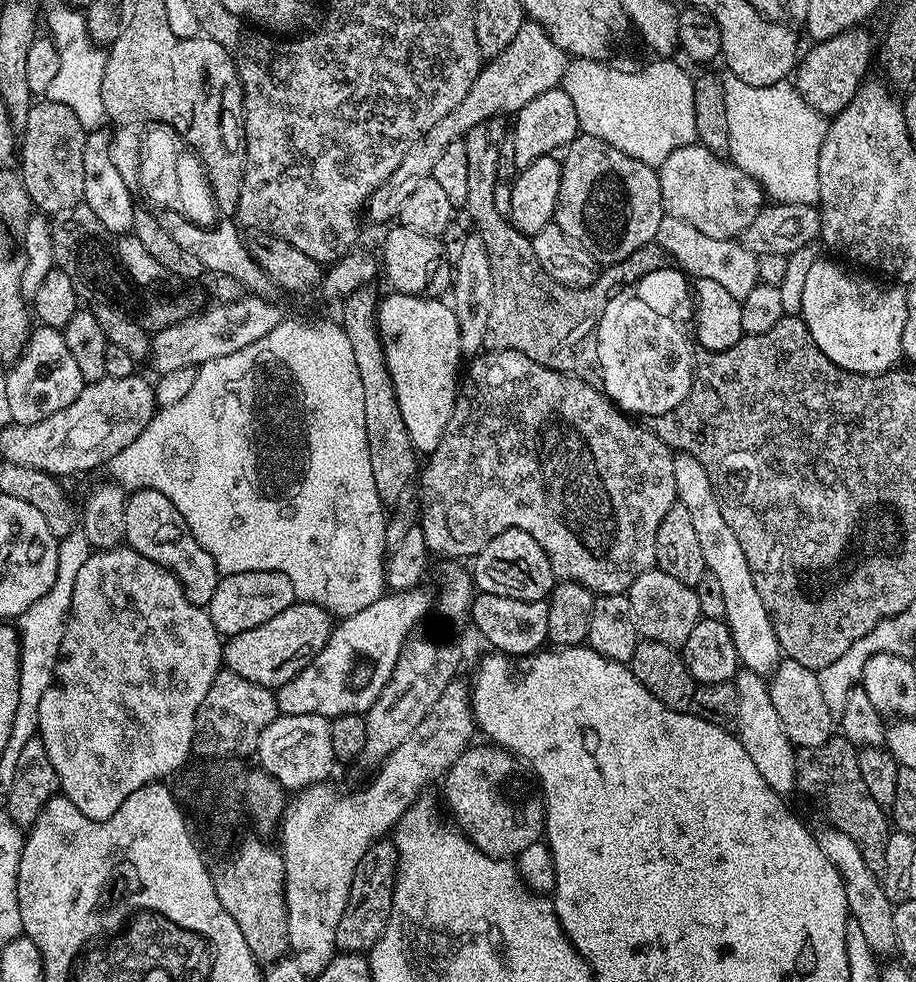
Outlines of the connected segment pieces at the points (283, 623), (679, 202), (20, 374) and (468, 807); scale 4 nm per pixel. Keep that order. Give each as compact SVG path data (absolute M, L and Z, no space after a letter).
M297 602L292 604L282 614L274 614L270 622L262 622L262 626L254 626L254 630L242 630L242 634L234 634L223 641L223 667L229 672L246 678L246 682L254 682L263 688L281 688L290 678L294 678L326 646L334 627L334 617L322 606Z
M699 142L674 150L674 154L660 164L658 171L664 215L690 222L694 230L702 230L702 234L709 238L737 239L746 226L758 218L766 204L764 189L758 181L738 170L731 160L706 150Z
M33 327L28 345L16 360L16 363L7 369L3 377L6 382L6 398L10 405L12 424L30 426L50 418L50 414L58 414L58 410L68 408L74 398L84 389L85 381L66 347L66 338L58 328Z
M491 742L483 743L473 743L461 754L458 762L454 762L454 766L450 766L450 770L444 773L444 800L448 803L449 814L456 819L455 827L472 841L475 848L488 856L516 858L526 846L544 836L544 797L525 765L513 753L497 748Z

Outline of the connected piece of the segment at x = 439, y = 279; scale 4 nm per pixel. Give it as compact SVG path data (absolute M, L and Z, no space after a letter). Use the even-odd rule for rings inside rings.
M403 226L392 227L387 229L389 232L384 236L384 260L382 256L382 276L384 272L389 289L404 296L443 297L452 287L454 275L453 265L444 257L443 239L430 234L418 234L418 230Z

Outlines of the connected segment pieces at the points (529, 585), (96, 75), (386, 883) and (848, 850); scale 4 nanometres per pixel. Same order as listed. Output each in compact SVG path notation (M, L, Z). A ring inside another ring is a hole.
M517 528L496 532L492 541L476 555L470 564L473 585L486 594L502 594L519 600L547 600L558 581L552 573L546 550Z
M71 6L50 9L48 28L52 31L50 36L55 41L60 61L58 74L47 90L47 99L62 102L62 106L70 106L85 130L99 129L103 125L100 123L106 120L102 106L102 74L106 74L108 61L105 49L90 38L85 13Z
M381 838L376 840L362 854L362 862L354 870L354 878L350 882L350 894L346 902L346 910L342 910L342 922L338 922L336 947L340 952L358 952L367 954L382 938L388 921L388 911L392 909L392 888L396 885L396 845L391 839Z
M824 826L821 832L815 833L815 838L822 854L830 858L834 870L838 870L842 878L850 919L858 922L866 942L870 942L874 953L882 954L890 950L892 952L896 948L894 914L892 913L894 905L890 898L886 898L881 877L872 872L870 866L866 866L866 858L862 858L862 850L858 850L858 846L854 846L854 842L850 842L850 838L846 838L846 834L842 834L837 828Z

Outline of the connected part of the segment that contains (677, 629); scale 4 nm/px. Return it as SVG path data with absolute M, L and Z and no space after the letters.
M657 567L638 574L638 578L634 578L634 582L628 587L626 595L637 637L662 642L671 648L679 649L684 645L690 630L702 619L695 587L678 582L678 578Z

